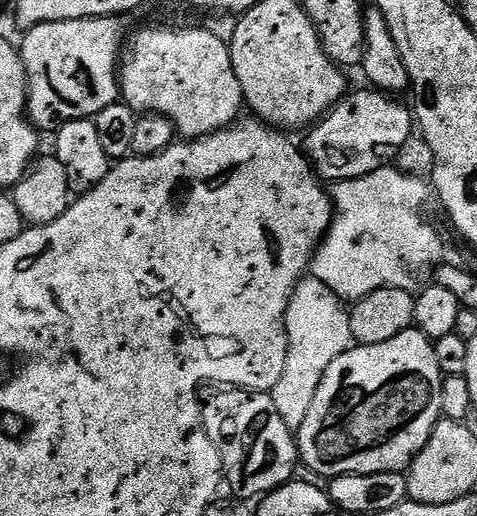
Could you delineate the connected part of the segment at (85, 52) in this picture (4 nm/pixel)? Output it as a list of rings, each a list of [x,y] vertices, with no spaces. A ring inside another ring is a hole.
[[[91,17],[58,23],[42,23],[23,34],[24,42],[19,42],[20,58],[24,60],[24,70],[28,76],[27,116],[37,130],[51,130],[61,122],[87,117],[94,119],[98,111],[117,104],[121,100],[118,70],[122,64],[122,46],[126,41],[124,25],[120,17]]]

